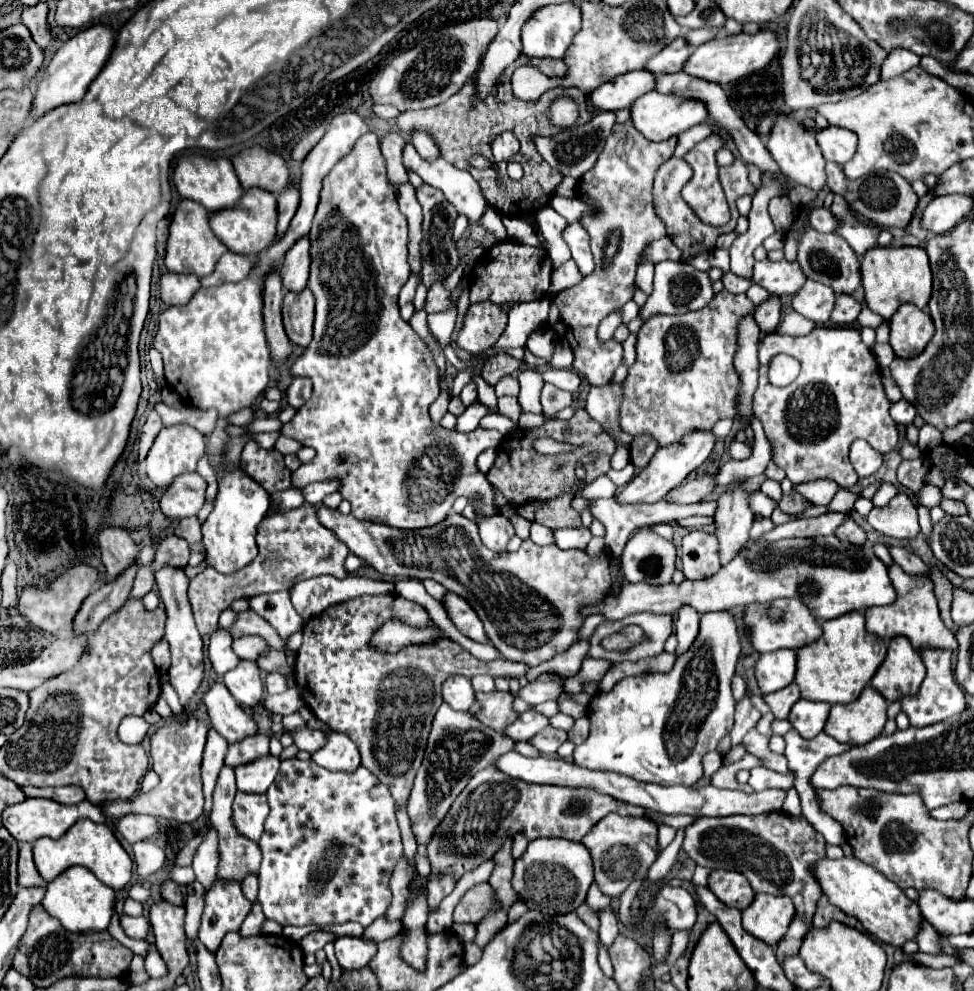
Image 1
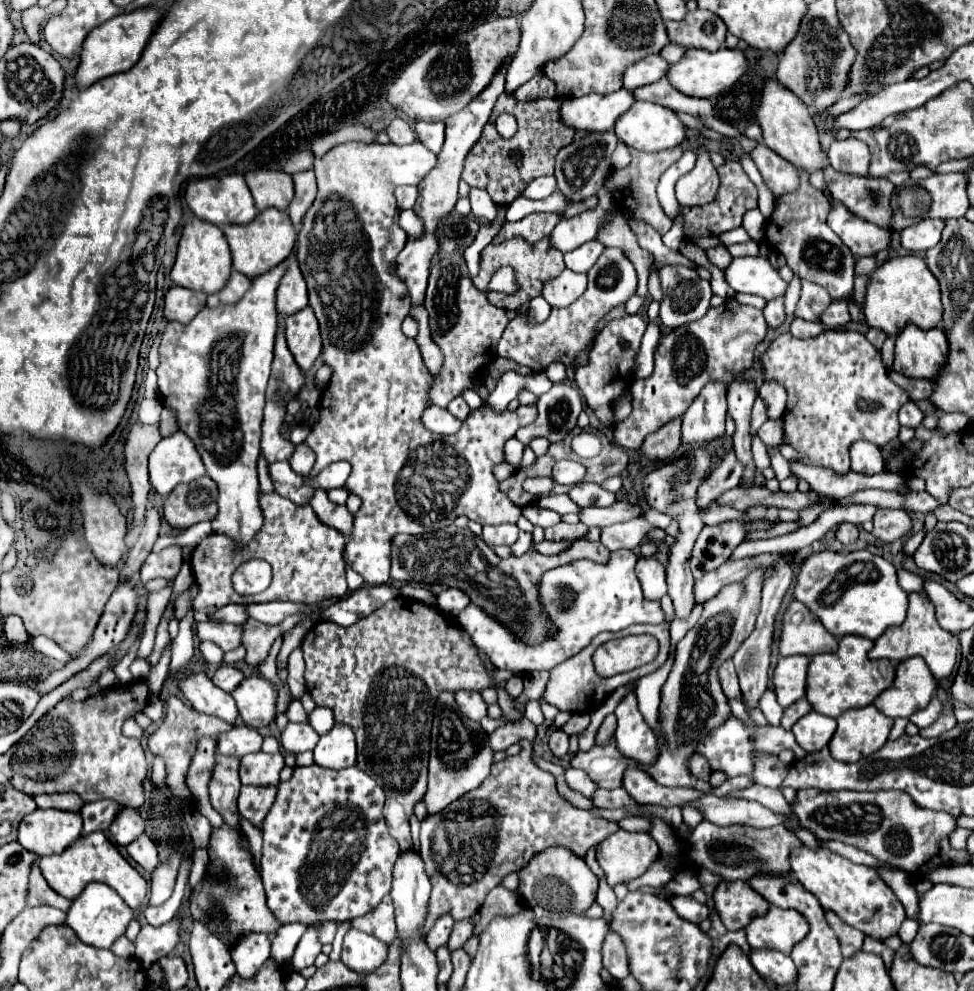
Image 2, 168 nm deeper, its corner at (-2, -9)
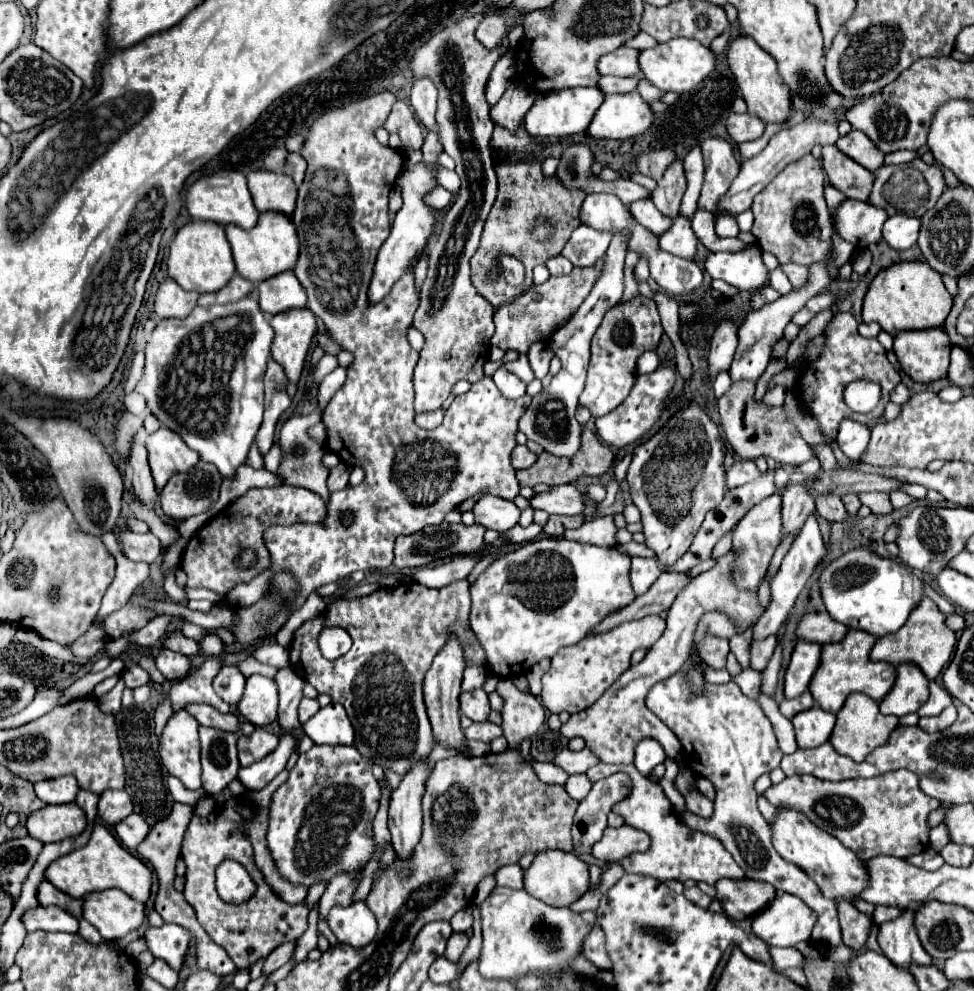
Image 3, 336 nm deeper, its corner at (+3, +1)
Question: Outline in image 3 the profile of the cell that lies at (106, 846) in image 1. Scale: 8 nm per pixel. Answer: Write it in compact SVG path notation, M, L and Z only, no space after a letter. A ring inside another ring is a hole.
M100 823L94 825L92 837L84 847L70 851L66 857L58 857L56 861L52 861L52 865L46 869L46 879L56 889L76 899L82 899L84 895L94 893L94 891L116 887L128 893L130 897L134 897L136 901L146 903L150 897L150 889L152 889L152 871L148 869L148 865L140 857L126 851L118 843L118 839L108 831L108 827Z

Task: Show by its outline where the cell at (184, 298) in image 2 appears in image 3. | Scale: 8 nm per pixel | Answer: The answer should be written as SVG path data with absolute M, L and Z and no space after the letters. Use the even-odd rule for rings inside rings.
M166 279L158 287L156 301L154 301L154 313L160 319L170 319L170 317L184 319L196 307L196 299L198 299L198 293L184 291L176 281Z

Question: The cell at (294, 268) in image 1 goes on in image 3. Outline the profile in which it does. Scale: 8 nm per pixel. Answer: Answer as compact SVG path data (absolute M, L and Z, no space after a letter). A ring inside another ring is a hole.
M292 271L280 273L258 285L258 305L266 315L276 315L288 309L306 307L306 293Z

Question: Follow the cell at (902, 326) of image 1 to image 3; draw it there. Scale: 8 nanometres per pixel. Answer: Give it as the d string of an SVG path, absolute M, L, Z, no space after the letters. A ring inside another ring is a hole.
M942 327L926 331L904 331L894 337L894 353L902 371L918 383L944 379L950 365L952 343Z

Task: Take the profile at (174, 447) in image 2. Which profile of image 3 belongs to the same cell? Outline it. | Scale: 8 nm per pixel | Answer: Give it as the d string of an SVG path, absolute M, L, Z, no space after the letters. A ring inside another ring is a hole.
M160 427L156 433L148 435L146 449L148 449L154 485L158 489L162 489L172 475L184 473L200 461L198 453L188 449L182 437L172 433L168 427Z

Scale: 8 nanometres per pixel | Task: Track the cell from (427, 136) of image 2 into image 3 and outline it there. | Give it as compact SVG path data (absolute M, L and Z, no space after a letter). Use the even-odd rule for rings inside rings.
M422 77L418 81L414 81L412 85L412 95L410 95L410 103L416 111L416 115L420 117L420 121L432 129L436 123L434 113L436 113L436 87L428 77Z

